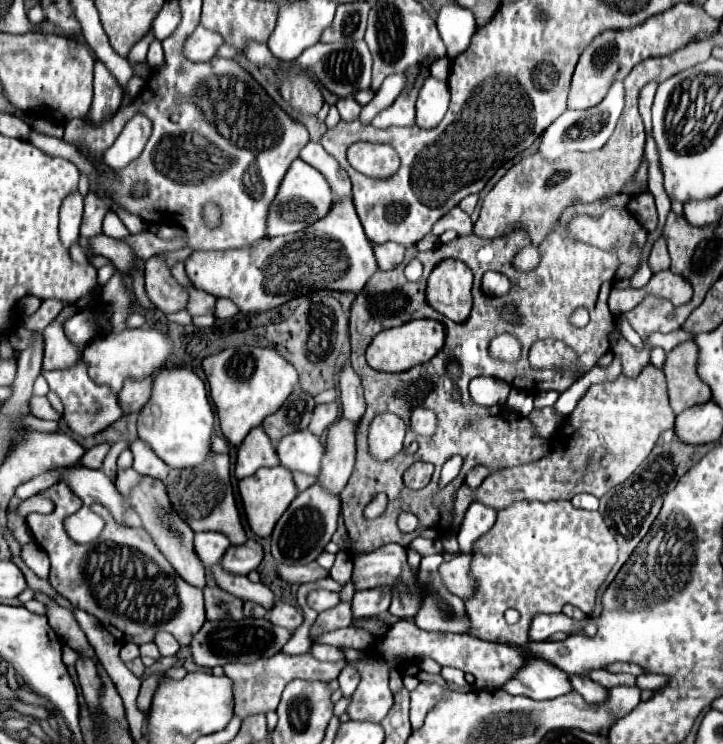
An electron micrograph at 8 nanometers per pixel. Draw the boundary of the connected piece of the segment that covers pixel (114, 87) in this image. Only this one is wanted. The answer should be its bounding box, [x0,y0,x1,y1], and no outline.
[87,61,123,123]

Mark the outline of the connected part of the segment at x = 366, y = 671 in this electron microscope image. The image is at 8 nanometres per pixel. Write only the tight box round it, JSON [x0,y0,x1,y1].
[347,619,525,723]

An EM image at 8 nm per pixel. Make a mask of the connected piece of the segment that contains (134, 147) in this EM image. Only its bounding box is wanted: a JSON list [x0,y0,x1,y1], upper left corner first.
[103,115,151,169]

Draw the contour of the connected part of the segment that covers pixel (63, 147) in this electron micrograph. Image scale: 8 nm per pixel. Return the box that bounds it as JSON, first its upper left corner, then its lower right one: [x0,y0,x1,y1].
[29,131,93,177]

